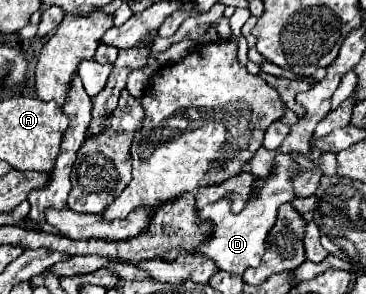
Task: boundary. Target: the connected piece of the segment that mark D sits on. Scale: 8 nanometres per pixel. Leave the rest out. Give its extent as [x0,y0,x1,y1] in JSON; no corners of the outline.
[195,154,299,274]

